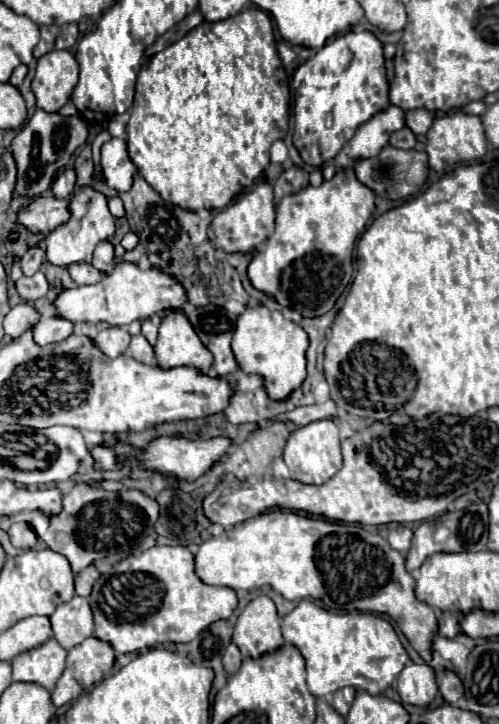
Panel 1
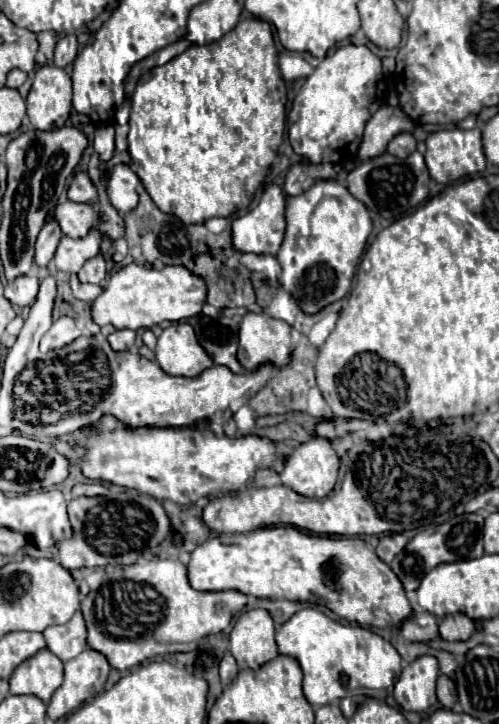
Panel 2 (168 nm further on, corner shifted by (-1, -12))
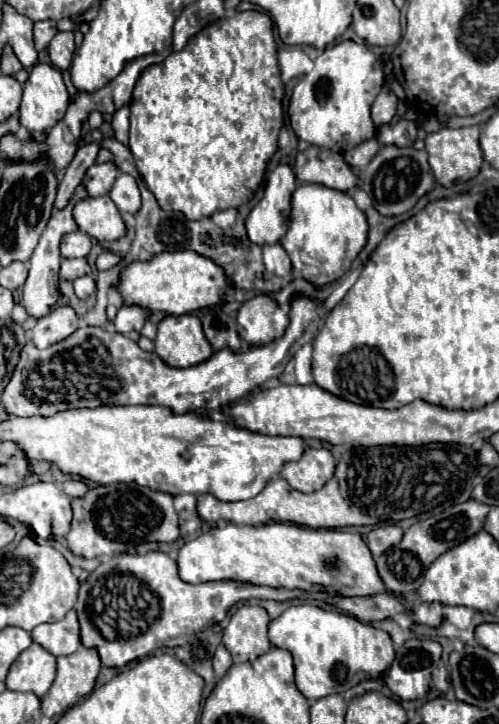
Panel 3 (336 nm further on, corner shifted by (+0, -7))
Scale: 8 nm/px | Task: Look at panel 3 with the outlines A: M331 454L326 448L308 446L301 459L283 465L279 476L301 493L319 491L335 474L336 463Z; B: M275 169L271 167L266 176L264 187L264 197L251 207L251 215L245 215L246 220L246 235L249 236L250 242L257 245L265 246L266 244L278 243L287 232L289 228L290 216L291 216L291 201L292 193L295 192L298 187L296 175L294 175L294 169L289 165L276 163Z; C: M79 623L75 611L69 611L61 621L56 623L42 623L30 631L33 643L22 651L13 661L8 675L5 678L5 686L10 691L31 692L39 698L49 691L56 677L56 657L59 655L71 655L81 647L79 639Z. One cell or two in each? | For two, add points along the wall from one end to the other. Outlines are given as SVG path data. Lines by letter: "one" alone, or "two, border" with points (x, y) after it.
A: one
B: one
C: two, border (33, 643), (40, 644), (55, 657)

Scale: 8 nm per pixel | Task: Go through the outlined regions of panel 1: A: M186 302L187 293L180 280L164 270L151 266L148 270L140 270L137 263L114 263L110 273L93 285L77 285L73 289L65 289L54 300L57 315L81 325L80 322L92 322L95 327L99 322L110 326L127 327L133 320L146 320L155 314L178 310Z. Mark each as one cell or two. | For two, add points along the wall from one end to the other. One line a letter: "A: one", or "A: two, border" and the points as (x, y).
A: one

